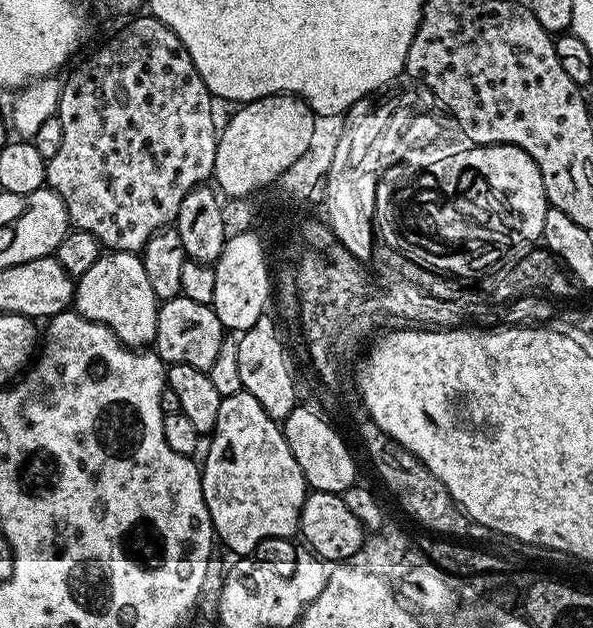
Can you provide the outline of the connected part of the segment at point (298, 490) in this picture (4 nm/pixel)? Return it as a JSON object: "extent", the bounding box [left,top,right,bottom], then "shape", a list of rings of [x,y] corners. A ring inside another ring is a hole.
{"extent":[200,390,310,558],"shape":[[[241,390],[221,399],[218,406],[218,422],[210,434],[203,453],[200,481],[210,510],[213,533],[240,558],[248,558],[263,540],[276,540],[279,536],[296,536],[300,526],[300,511],[310,491],[302,470],[286,442],[281,425],[262,410],[254,394]]]}

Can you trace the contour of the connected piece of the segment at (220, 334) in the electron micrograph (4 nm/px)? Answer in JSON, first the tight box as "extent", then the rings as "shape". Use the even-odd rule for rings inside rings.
{"extent":[154,294,226,372],"shape":[[[183,294],[160,304],[154,351],[164,361],[165,365],[185,364],[207,372],[210,366],[214,366],[214,358],[218,358],[218,350],[222,350],[224,339],[226,339],[226,330],[218,318],[218,314],[212,309],[211,304],[194,302],[194,298],[186,298]]]}

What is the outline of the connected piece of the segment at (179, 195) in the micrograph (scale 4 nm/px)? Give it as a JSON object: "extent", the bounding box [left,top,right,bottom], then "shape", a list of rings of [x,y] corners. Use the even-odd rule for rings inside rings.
{"extent":[46,14,218,253],"shape":[[[140,14],[132,20],[117,36],[112,36],[97,52],[92,52],[72,73],[68,81],[63,81],[60,90],[60,106],[58,115],[62,122],[62,146],[58,146],[58,154],[46,162],[46,184],[53,192],[58,193],[66,206],[68,223],[75,231],[85,231],[86,234],[94,234],[98,242],[113,252],[143,253],[144,247],[150,238],[171,225],[178,214],[178,206],[182,206],[182,198],[190,194],[190,190],[201,187],[204,179],[209,179],[214,170],[214,154],[216,153],[216,137],[218,135],[218,123],[212,117],[212,104],[214,97],[208,91],[206,82],[198,74],[194,62],[190,58],[190,50],[182,46],[182,38],[157,20],[151,14]]]}

